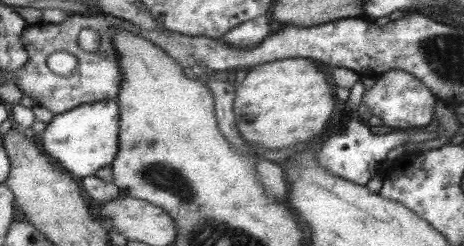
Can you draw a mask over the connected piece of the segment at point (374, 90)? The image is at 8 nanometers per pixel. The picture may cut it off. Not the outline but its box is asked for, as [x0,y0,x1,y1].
[361,70,437,129]

